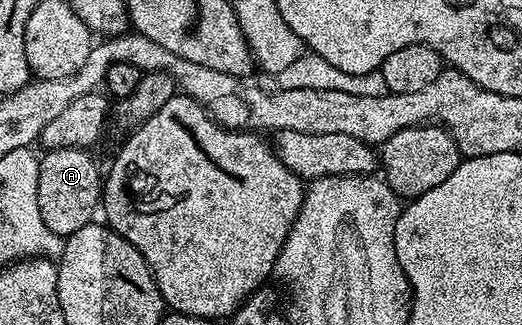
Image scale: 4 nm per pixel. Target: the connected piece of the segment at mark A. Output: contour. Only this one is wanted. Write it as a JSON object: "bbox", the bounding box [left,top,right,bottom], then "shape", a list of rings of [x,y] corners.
{"bbox":[38,149,102,239],"shape":[[[49,149],[40,157],[38,167],[38,212],[42,214],[42,223],[54,231],[62,239],[74,235],[74,231],[82,231],[82,227],[93,224],[95,215],[102,205],[102,169],[96,166],[93,154],[87,149]]]}

